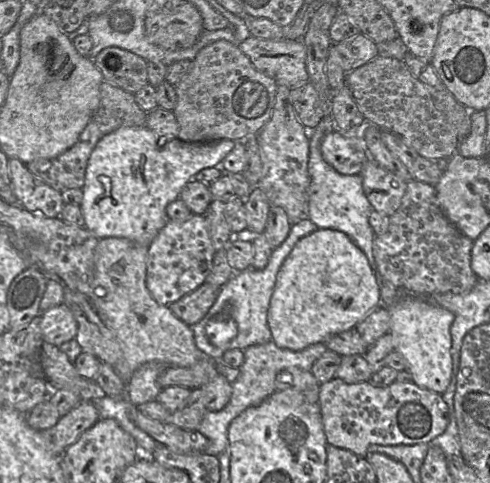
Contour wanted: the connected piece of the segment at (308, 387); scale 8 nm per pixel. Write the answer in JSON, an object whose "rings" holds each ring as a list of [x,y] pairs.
{"rings":[[[296,367],[284,369],[276,376],[275,385],[276,392],[296,390],[304,396],[307,403],[320,409],[319,388],[321,384],[311,371]]]}

